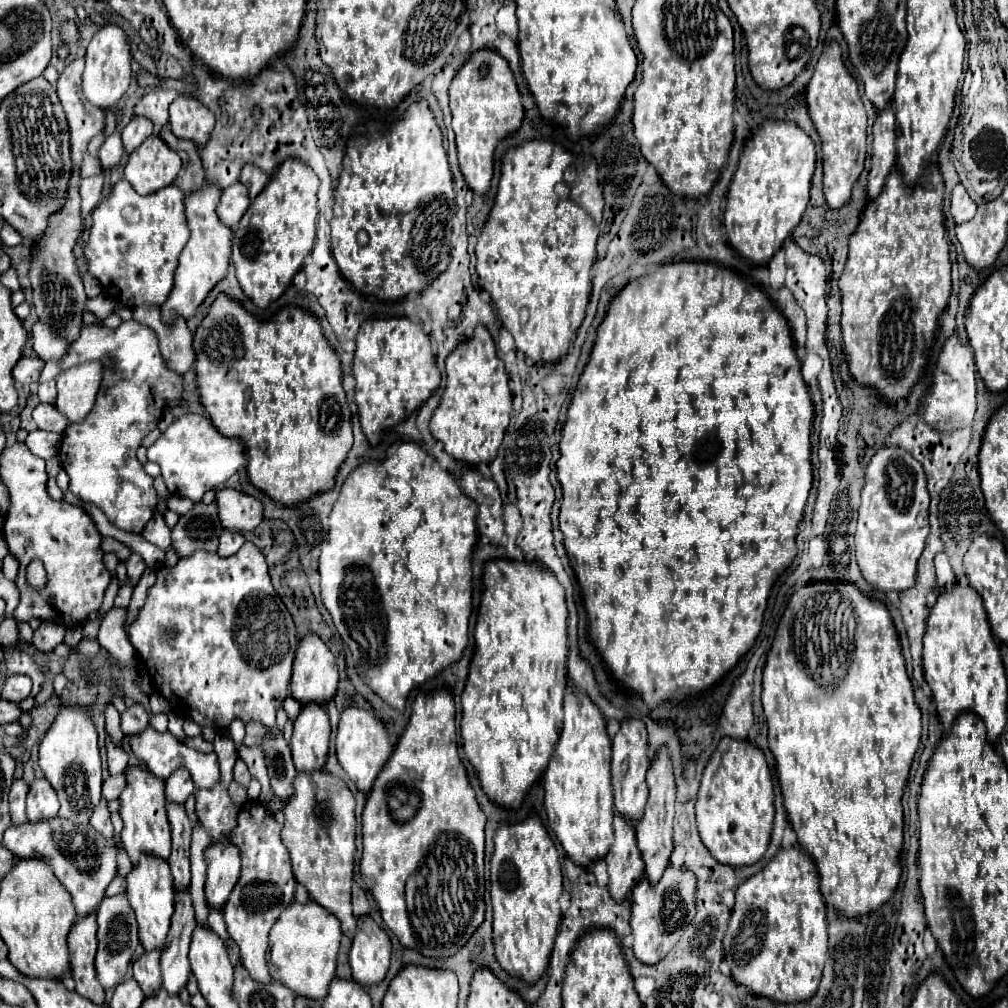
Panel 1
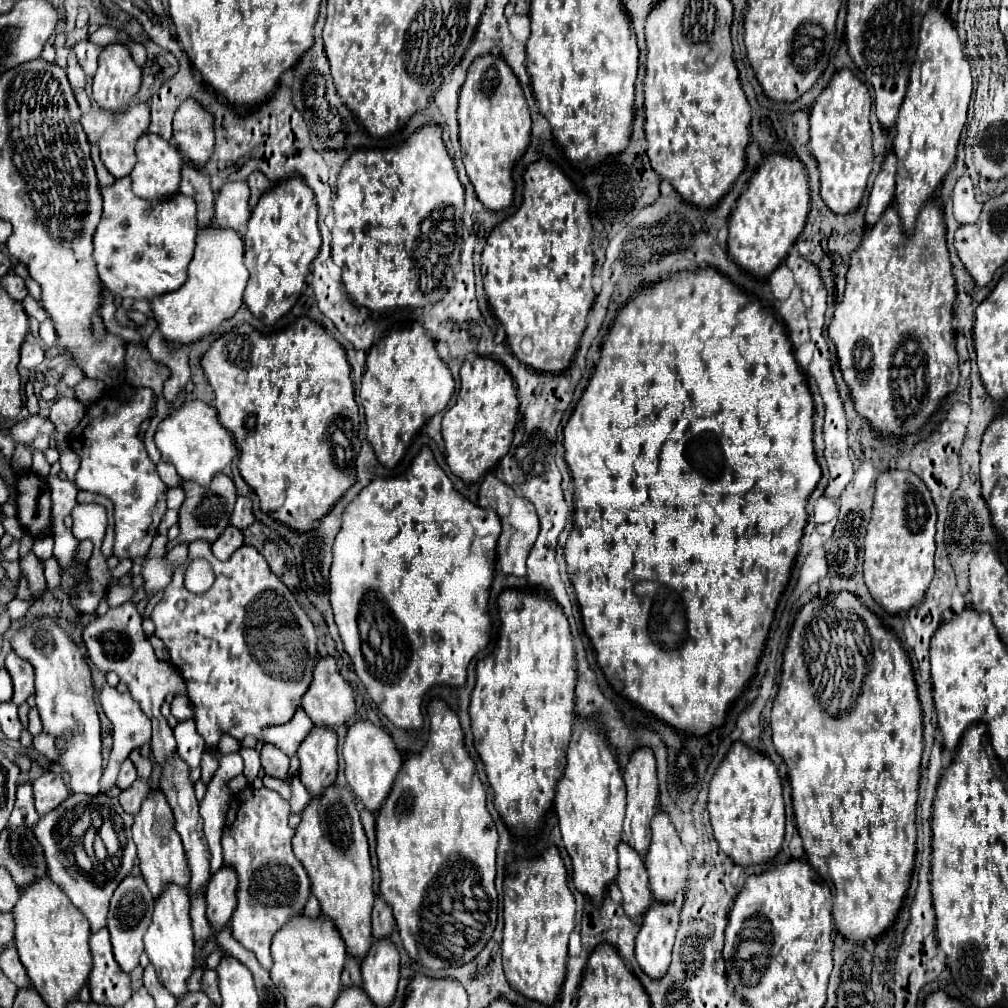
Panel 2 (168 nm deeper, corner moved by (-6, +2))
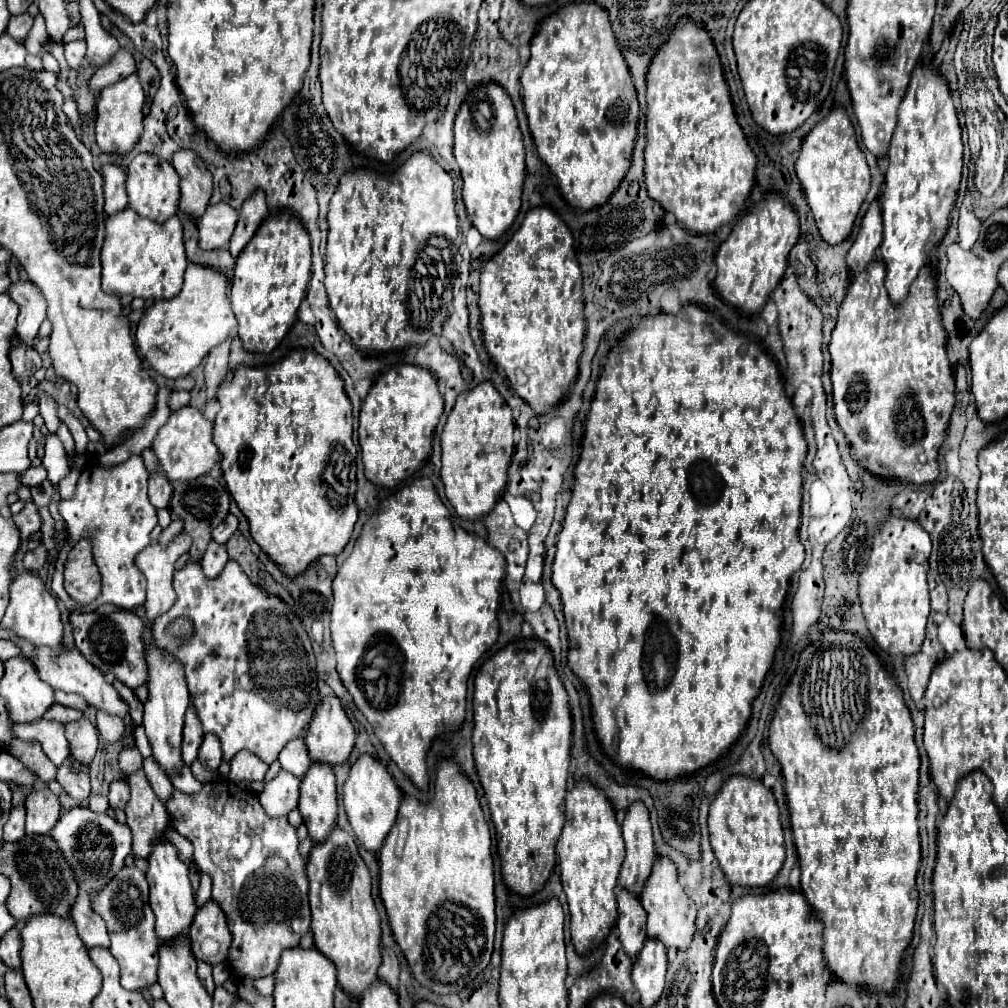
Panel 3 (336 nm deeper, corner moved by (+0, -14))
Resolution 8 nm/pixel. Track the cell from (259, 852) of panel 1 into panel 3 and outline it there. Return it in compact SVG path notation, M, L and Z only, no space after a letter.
M213 782L205 784L197 794L173 792L167 802L171 816L175 818L175 828L193 844L193 858L201 872L213 878L213 900L229 916L229 928L233 942L229 948L227 962L235 970L237 978L263 978L271 976L277 968L277 960L283 948L299 946L301 936L309 930L309 900L307 900L307 874L305 858L297 852L299 840L295 828L285 816L269 818L259 804L257 796L237 784Z

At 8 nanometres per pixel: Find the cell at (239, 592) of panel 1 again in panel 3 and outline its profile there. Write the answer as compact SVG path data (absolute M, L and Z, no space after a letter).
M229 560L217 578L203 576L199 562L189 562L175 572L173 590L177 594L177 600L169 612L157 616L153 636L157 638L157 644L161 644L157 632L165 630L171 620L179 616L193 620L193 640L183 646L177 646L173 642L169 642L167 646L171 648L171 652L175 650L173 654L183 664L185 682L191 694L191 706L197 710L203 734L211 732L219 736L225 762L229 762L237 752L249 750L263 762L271 764L273 760L277 760L281 748L289 740L303 734L317 702L321 700L317 692L315 654L301 620L297 620L297 616L277 596L253 584L235 560Z

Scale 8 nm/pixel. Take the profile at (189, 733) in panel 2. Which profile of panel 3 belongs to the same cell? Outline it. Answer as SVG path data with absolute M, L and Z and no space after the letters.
M193 706L185 714L185 740L183 740L183 760L187 766L191 766L197 760L197 752L203 742L203 732L197 720L197 714Z

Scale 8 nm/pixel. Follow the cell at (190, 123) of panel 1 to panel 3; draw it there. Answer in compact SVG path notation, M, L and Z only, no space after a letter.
M177 150L171 160L173 168L181 176L181 204L183 214L199 218L211 196L211 172L207 170L203 158L193 150Z

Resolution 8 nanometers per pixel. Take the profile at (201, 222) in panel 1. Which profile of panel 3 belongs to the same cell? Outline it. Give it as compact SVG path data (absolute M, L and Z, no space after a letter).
M187 264L183 290L173 300L155 300L147 306L135 330L135 342L155 372L165 378L185 378L215 346L225 342L235 328L237 322L229 304L227 274L209 266Z

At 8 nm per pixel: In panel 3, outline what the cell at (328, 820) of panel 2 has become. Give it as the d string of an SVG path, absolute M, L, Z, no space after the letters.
M333 826L327 840L313 844L307 856L307 878L315 948L335 964L339 986L359 998L363 990L377 980L377 968L381 964L381 928L371 898L369 870L357 852L355 840L343 828Z

